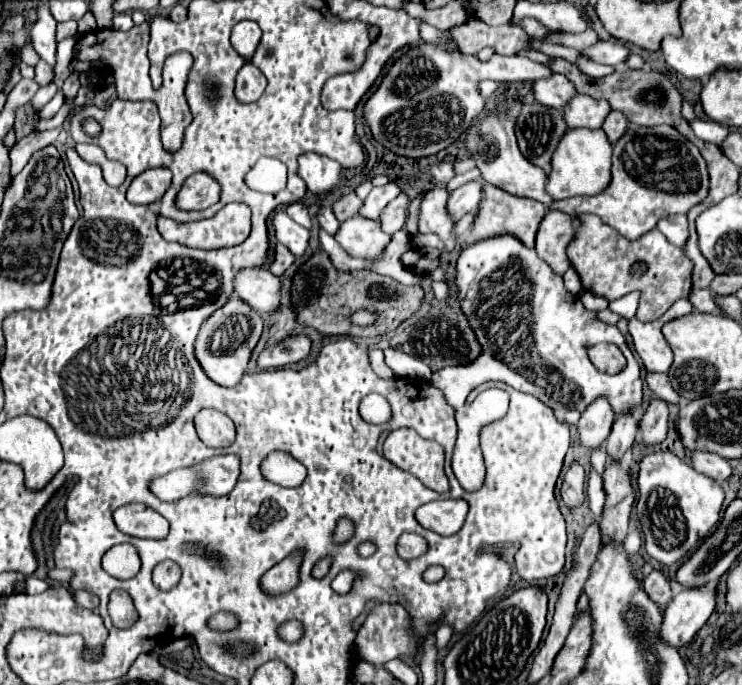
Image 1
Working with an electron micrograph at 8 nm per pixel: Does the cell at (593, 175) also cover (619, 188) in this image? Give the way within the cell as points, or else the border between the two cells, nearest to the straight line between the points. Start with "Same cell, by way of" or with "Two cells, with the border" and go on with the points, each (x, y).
Two cells, with the border (553, 200), (564, 200), (567, 198), (577, 196), (594, 196), (604, 191), (604, 189), (610, 184), (611, 181), (611, 156), (613, 144)

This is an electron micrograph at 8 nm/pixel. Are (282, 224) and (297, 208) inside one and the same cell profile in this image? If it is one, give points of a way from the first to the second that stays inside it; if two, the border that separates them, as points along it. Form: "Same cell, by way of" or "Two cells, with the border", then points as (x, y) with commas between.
Two cells, with the border (285, 211), (294, 221), (296, 221), (296, 223), (303, 225), (306, 229), (309, 230)

